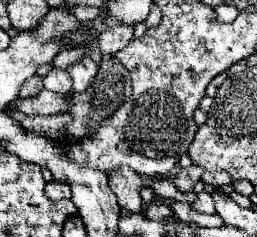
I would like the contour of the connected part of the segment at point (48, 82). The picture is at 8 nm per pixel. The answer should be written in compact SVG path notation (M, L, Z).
M53 68L45 78L43 78L43 84L47 90L51 92L57 92L57 94L69 94L71 92L71 78L65 70L57 70Z

